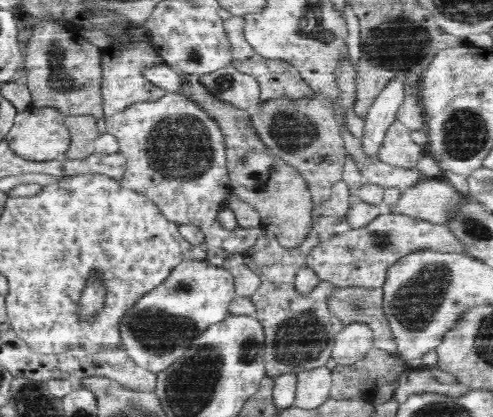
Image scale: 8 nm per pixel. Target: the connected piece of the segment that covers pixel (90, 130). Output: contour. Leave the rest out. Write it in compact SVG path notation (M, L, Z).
M92 115L65 118L71 144L64 156L70 160L80 160L95 153L93 142L101 135L96 122L98 119Z

